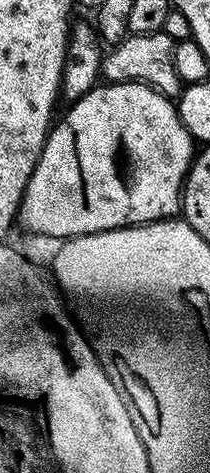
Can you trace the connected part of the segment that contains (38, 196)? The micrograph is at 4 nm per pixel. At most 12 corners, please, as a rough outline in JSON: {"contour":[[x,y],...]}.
{"contour":[[100,83],[53,124],[20,201],[40,237],[181,212],[173,98]]}

